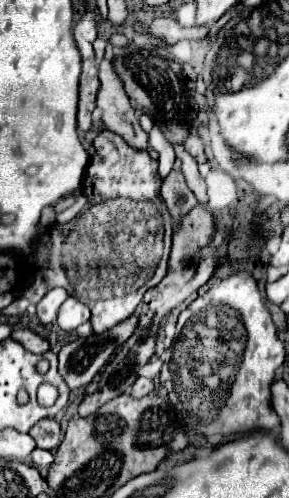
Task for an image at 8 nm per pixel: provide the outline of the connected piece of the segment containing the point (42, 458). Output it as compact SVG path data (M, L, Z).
M35 448L35 450L33 450L33 454L31 454L31 460L33 460L33 464L35 464L37 468L45 470L45 468L49 468L49 466L53 464L53 454L51 454L49 450Z

